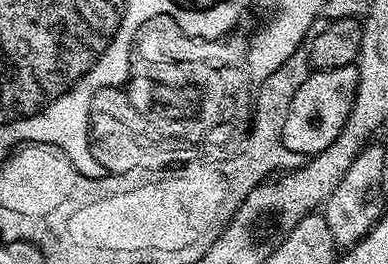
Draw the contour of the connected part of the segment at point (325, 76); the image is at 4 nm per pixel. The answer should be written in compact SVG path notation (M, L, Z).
M357 65L331 70L314 70L304 84L292 96L292 104L284 123L283 140L285 149L291 154L313 156L321 154L340 136L344 124L350 115L354 103L354 94L358 90Z

